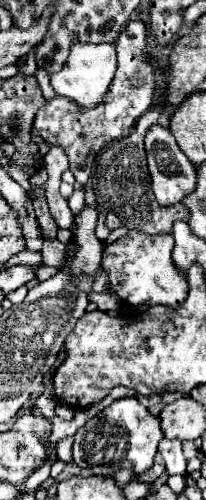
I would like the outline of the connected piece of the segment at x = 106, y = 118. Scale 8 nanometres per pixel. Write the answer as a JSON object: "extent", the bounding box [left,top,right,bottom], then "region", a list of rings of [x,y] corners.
{"extent":[32,21,156,185],"region":[[[130,21],[116,41],[118,71],[112,81],[112,89],[96,109],[80,109],[78,105],[72,105],[72,101],[64,101],[64,97],[54,97],[52,101],[46,101],[44,109],[40,109],[40,113],[36,115],[36,125],[32,133],[42,137],[46,143],[58,145],[66,151],[70,159],[70,171],[82,185],[90,179],[94,159],[98,151],[104,147],[104,143],[128,135],[134,129],[136,121],[152,105],[156,89],[154,89],[154,69],[150,61],[144,57],[146,43],[148,43],[146,25],[142,21]]]}

